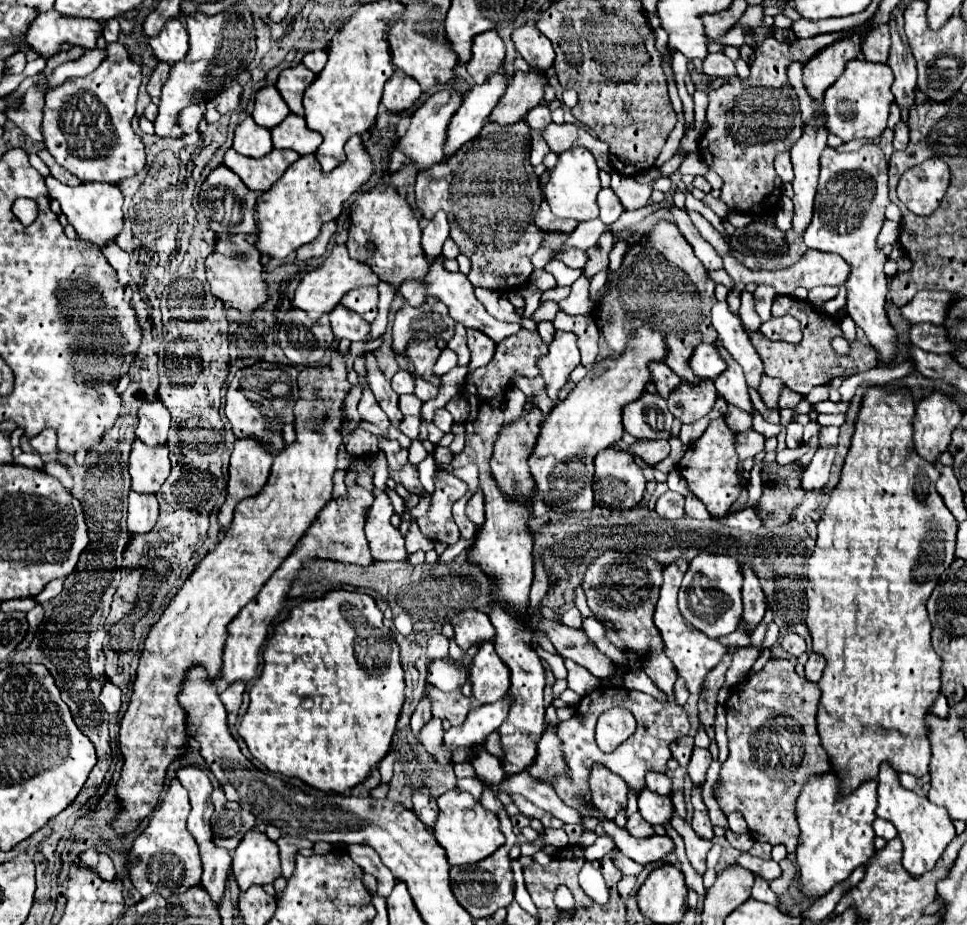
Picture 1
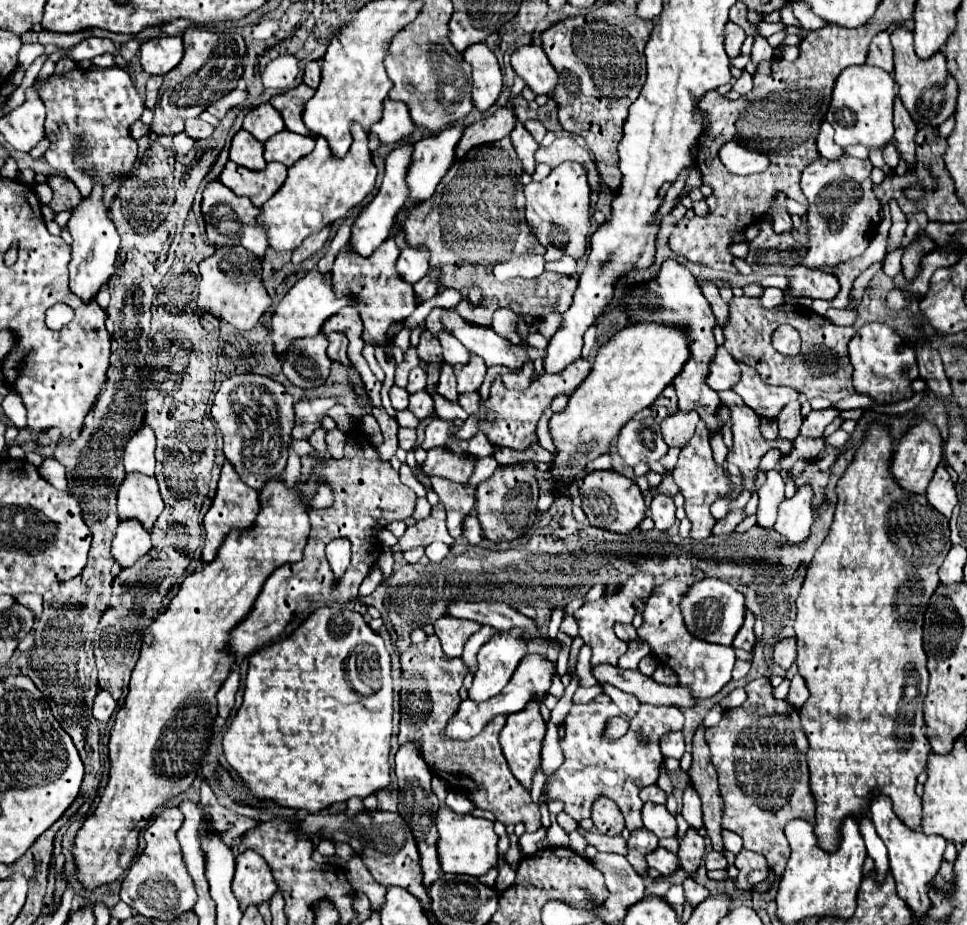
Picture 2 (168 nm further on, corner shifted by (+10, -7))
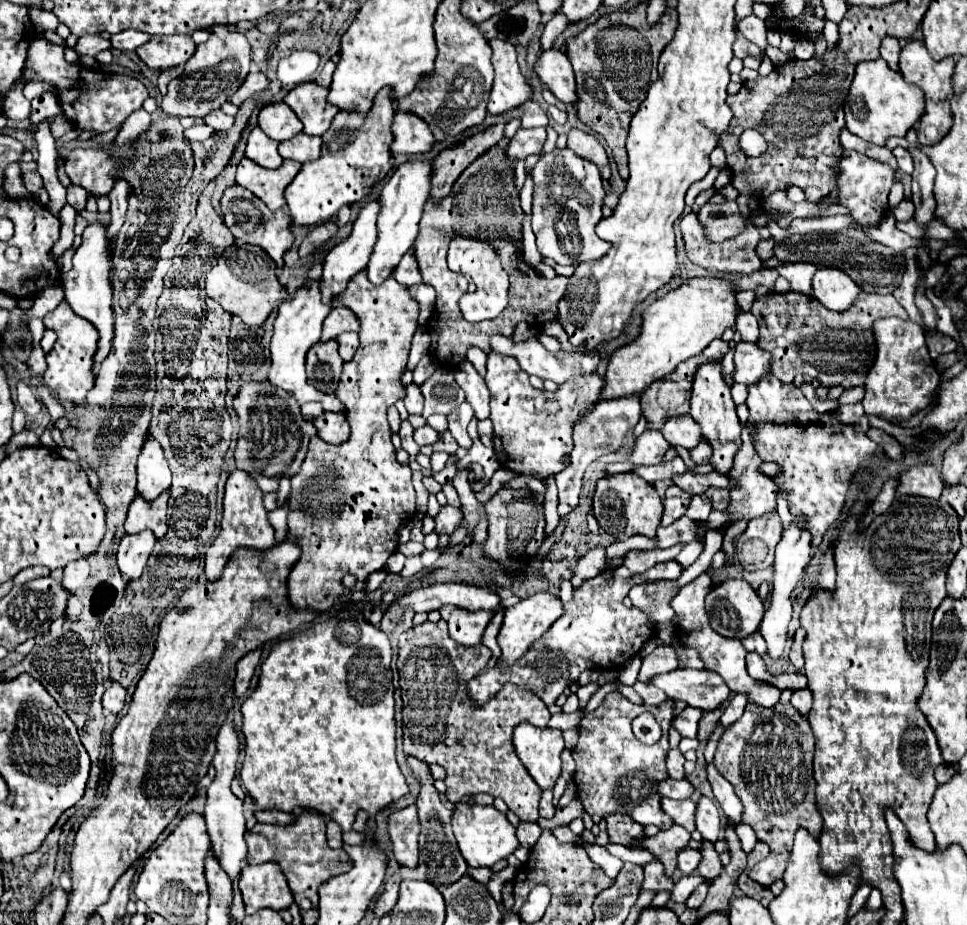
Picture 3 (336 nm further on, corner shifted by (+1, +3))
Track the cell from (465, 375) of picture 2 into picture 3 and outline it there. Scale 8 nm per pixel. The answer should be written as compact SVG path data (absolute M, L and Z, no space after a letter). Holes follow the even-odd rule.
M464 360L456 370L454 370L458 386L466 392L466 400L472 404L474 414L478 420L484 420L490 416L490 390L486 386L484 376L476 372L476 368Z

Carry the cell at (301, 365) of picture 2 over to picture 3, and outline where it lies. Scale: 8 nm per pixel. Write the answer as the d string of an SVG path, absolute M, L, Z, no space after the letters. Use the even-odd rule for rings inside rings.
M336 340L316 342L308 350L308 356L306 356L308 382L324 394L334 394L338 388L340 374L342 374L342 364L344 360L338 354Z

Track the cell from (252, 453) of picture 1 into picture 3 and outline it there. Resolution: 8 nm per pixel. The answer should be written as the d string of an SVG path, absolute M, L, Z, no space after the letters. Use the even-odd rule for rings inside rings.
M234 470L226 482L224 492L224 514L222 514L222 530L218 538L210 544L204 560L206 560L206 578L220 578L226 560L234 554L238 546L248 546L254 550L266 550L274 546L274 528L268 522L268 510L264 508L264 492L256 486L252 476L244 470Z

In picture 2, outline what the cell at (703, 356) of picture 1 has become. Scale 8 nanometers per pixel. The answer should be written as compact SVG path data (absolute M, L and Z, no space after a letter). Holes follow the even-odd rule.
M723 346L717 348L717 354L711 362L711 374L707 382L717 392L731 390L739 382L739 364L733 360L733 356Z

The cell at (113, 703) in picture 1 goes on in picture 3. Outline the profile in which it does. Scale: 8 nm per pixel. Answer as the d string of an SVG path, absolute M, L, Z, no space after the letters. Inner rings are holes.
M110 682L108 690L102 696L104 710L110 714L120 714L124 708L124 702L126 702L126 690L118 682Z

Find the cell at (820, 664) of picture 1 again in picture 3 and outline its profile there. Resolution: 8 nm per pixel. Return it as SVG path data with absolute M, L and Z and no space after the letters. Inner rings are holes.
M808 688L794 690L790 704L792 704L796 710L800 710L800 714L808 714L808 710L810 710L810 706L812 706L812 692L810 692Z

